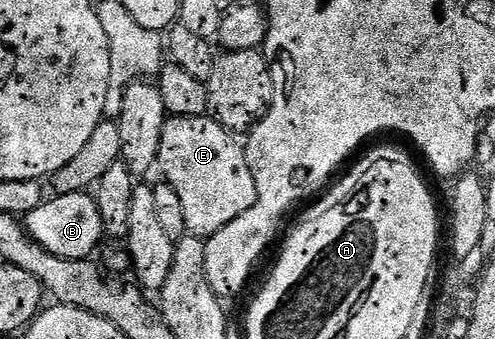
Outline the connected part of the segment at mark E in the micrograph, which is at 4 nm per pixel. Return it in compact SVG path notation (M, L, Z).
M210 115L194 116L193 118L185 118L184 116L173 116L168 119L165 127L163 127L163 134L161 136L161 150L159 151L159 163L157 165L158 171L163 171L162 179L169 185L173 186L173 190L177 190L177 198L181 198L181 207L185 214L185 226L188 233L200 238L210 238L216 236L218 232L225 226L229 226L229 222L233 222L241 214L250 212L254 208L257 198L257 182L253 182L253 170L247 161L247 154L242 143L238 144L236 137L228 128L221 126Z

